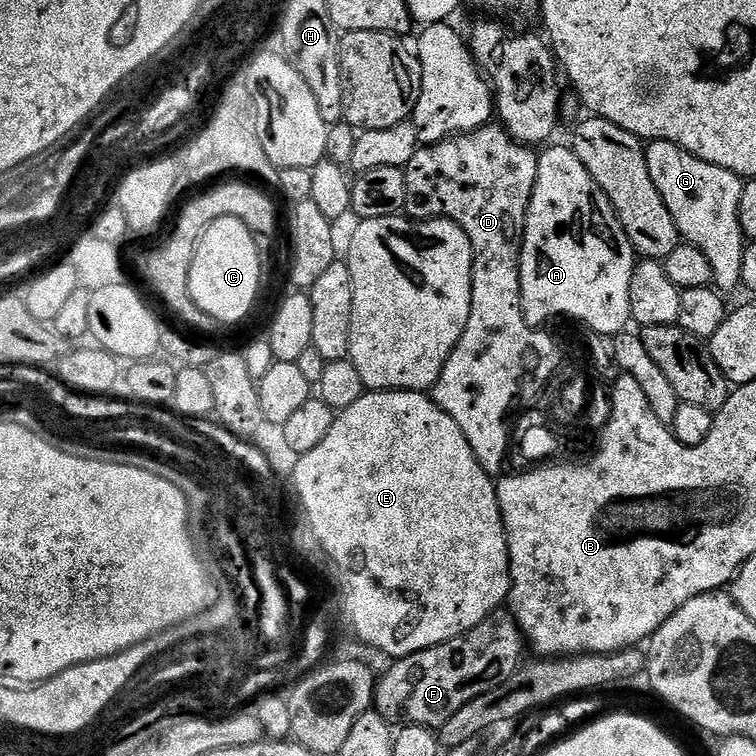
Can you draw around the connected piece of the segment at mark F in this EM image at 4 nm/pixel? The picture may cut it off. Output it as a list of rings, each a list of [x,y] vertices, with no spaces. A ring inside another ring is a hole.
[[[500,615],[488,616],[458,638],[393,659],[388,673],[379,677],[374,693],[375,711],[388,722],[402,720],[405,725],[439,730],[446,718],[458,714],[466,702],[510,679],[521,663],[522,635],[511,615]]]

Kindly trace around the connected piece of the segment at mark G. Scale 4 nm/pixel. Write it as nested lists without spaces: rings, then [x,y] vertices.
[[[654,140],[647,145],[646,166],[650,166],[650,178],[654,178],[654,186],[658,186],[658,194],[662,194],[662,202],[666,202],[670,218],[674,218],[674,226],[678,226],[681,241],[702,250],[706,262],[712,268],[712,284],[724,294],[729,294],[735,288],[739,289],[742,254],[746,243],[745,234],[740,229],[740,203],[745,181],[738,174],[717,164],[702,162],[702,158],[690,154],[679,144],[671,144],[665,140]]]

